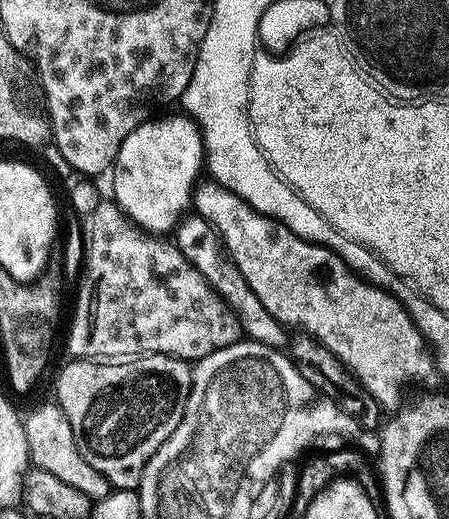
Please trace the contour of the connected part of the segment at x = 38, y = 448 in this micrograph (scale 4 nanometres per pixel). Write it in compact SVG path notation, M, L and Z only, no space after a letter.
M56 403L50 405L38 405L30 414L25 414L26 438L28 439L28 451L30 452L30 464L33 468L43 469L56 475L68 483L68 487L76 487L76 491L84 491L84 495L90 497L91 502L102 501L112 491L112 486L84 455L76 447L76 439L72 435L70 425L66 422L64 411Z

